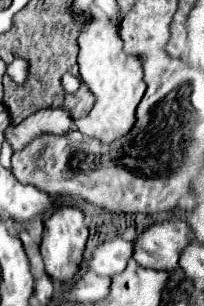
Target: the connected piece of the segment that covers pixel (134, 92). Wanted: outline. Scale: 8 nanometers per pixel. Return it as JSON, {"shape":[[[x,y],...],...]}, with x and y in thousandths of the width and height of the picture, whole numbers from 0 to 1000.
{"shape":[[[451,59],[431,92],[412,92],[412,105],[392,111],[382,150],[392,248],[451,294],[471,337],[422,382],[368,395],[373,412],[392,431],[480,451],[500,471],[549,471],[578,451],[618,444],[667,405],[667,346],[716,301],[716,275],[696,261],[696,196],[676,183],[618,183],[598,170],[598,131],[569,85],[549,78],[549,65],[510,59]]]}

